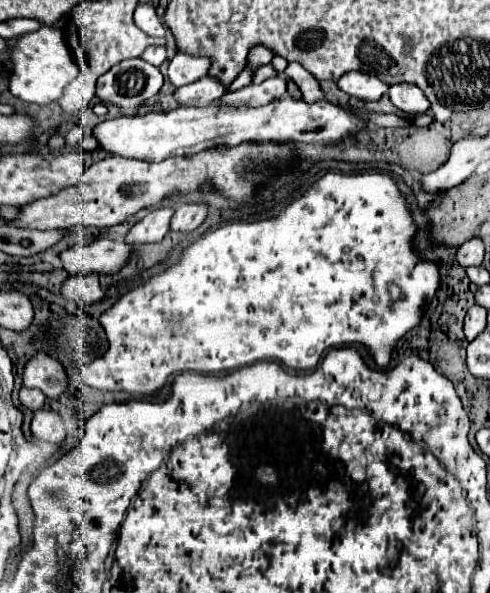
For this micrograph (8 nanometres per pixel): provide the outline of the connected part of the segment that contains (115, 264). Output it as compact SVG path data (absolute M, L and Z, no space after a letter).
M108 238L94 240L92 244L72 246L60 254L62 268L68 274L80 272L98 272L98 274L114 274L130 260L132 248L122 242L114 242Z

